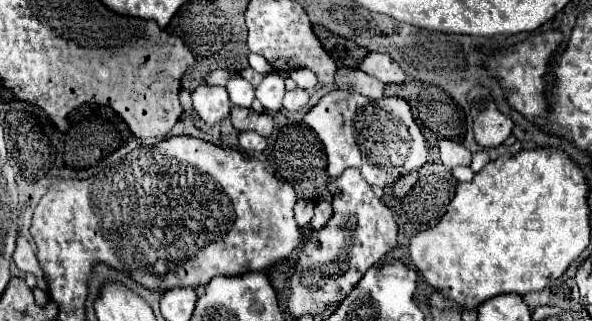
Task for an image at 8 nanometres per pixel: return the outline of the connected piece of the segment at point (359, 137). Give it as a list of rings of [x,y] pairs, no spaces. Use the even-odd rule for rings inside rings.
[[[335,89],[331,93],[327,93],[323,99],[319,99],[319,103],[309,109],[309,113],[305,115],[305,123],[317,133],[317,137],[321,139],[321,143],[325,147],[325,153],[329,157],[327,173],[331,179],[339,177],[343,173],[343,169],[355,167],[361,171],[361,175],[365,177],[365,181],[371,187],[375,187],[375,185],[391,187],[399,177],[425,165],[427,157],[429,157],[429,145],[411,115],[409,103],[401,97],[381,97],[379,101],[371,101],[369,97],[363,97],[359,93]]]

